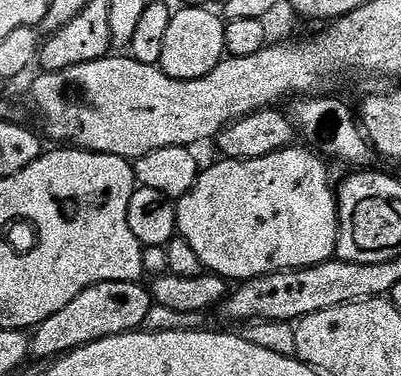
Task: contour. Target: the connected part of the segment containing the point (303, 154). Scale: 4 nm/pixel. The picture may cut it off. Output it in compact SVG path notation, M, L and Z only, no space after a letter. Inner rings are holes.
M294 144L286 150L280 150L266 158L256 158L255 160L231 160L230 158L217 160L214 166L209 166L206 170L204 167L198 173L195 184L191 188L191 192L187 192L187 196L176 199L177 234L183 240L187 240L187 244L191 244L195 256L199 256L202 267L208 273L218 274L226 280L237 278L238 283L243 283L248 282L250 278L258 278L264 274L274 274L277 270L302 270L303 268L318 266L330 261L336 255L333 253L336 252L337 245L339 245L337 237L337 195L335 193L335 182L333 184L332 180L329 179L330 163L320 153L309 148L300 150L299 146Z

